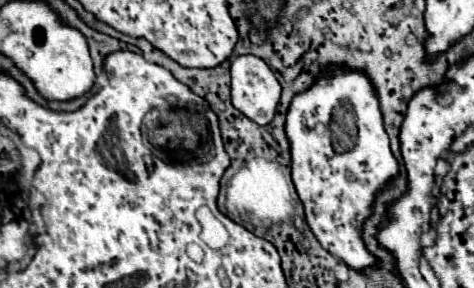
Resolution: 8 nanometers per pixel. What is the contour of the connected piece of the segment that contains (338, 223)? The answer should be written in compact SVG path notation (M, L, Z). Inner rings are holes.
M330 66L306 92L294 96L286 114L286 136L292 152L292 180L304 204L308 226L322 248L356 272L374 266L378 258L364 246L362 228L372 216L376 194L398 176L400 164L390 150L372 82L364 72L348 72L344 66ZM342 106L346 108L348 124L334 132L332 112ZM334 148L352 150L336 154Z

